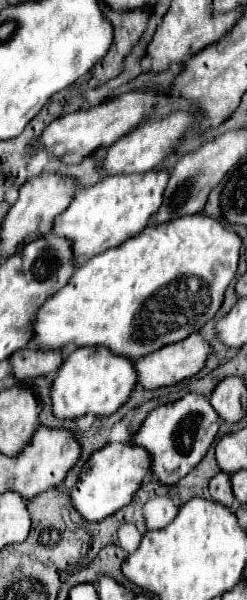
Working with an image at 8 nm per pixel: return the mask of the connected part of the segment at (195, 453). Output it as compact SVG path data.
M188 393L182 399L156 407L132 435L130 443L146 449L150 455L150 469L156 479L164 485L174 485L184 475L188 475L206 455L220 427L220 417L214 413L208 397L198 393Z

